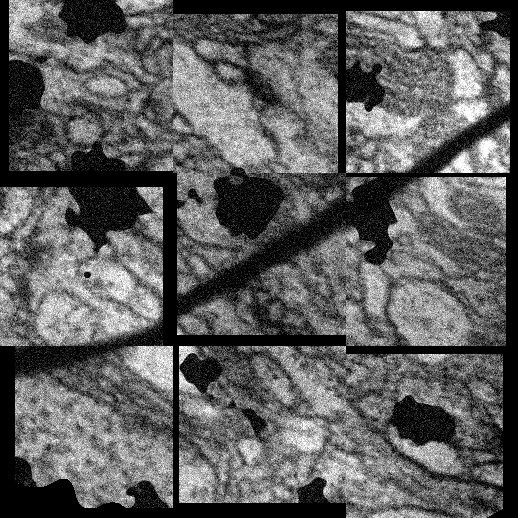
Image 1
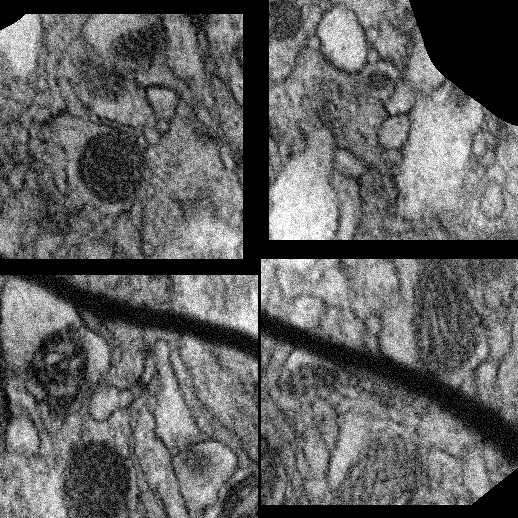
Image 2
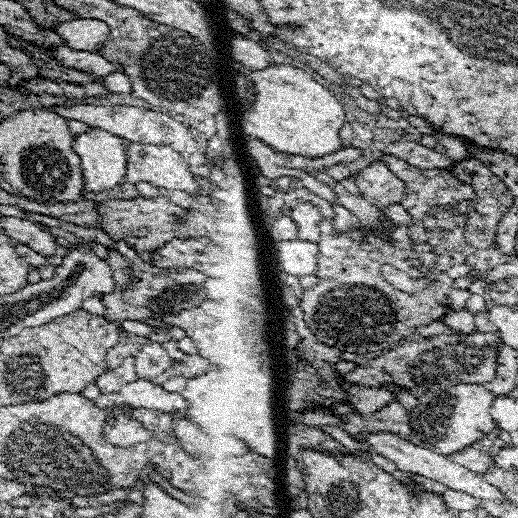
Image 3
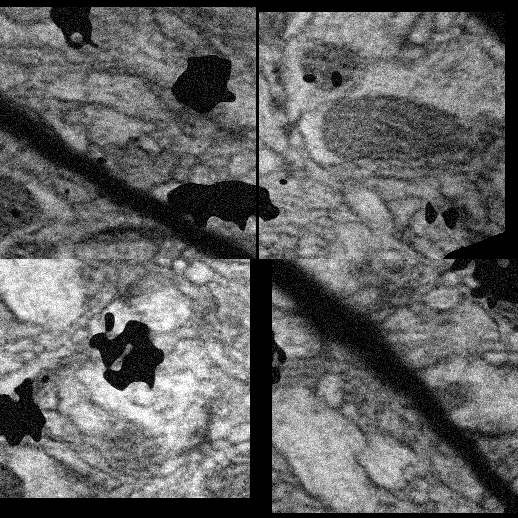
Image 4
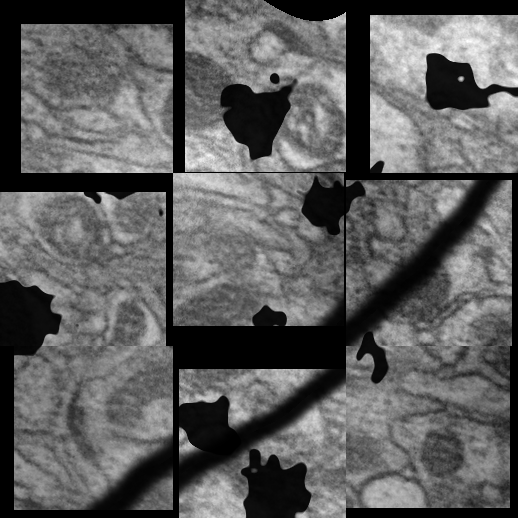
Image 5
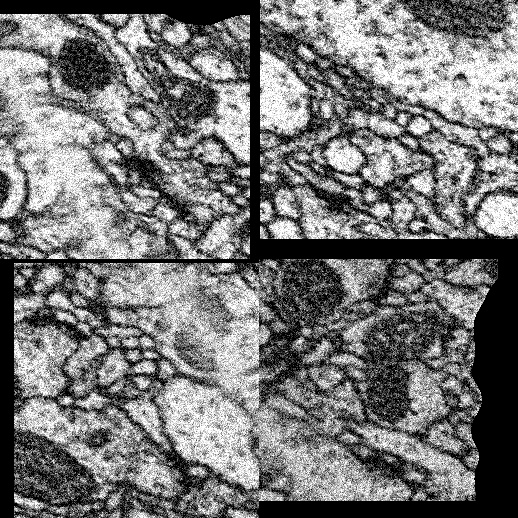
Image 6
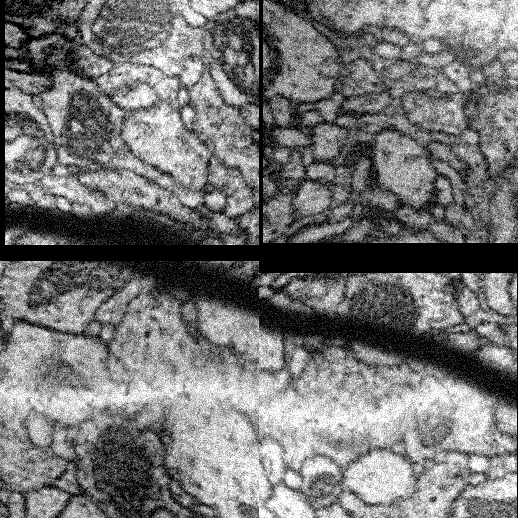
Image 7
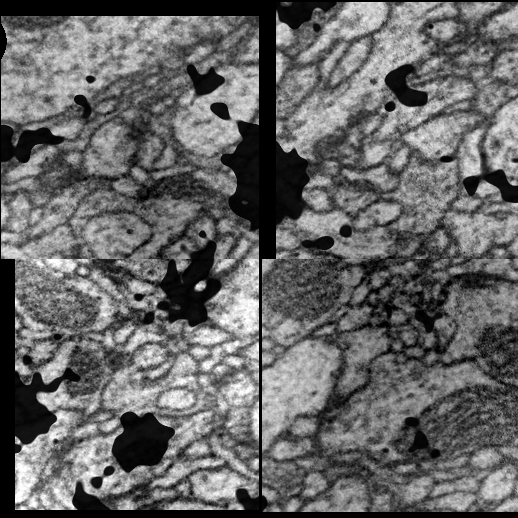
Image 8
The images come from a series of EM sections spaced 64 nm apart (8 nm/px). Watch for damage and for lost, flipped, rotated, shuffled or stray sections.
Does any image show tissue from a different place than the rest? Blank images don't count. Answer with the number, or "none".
none

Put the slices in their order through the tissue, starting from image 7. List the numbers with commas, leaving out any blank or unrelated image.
7, 5, 2, 3, 6, 4, 8, 1

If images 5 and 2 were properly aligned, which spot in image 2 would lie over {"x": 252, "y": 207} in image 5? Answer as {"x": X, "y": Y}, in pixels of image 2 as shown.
{"x": 174, "y": 350}

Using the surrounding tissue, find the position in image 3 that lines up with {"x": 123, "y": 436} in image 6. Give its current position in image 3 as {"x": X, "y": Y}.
{"x": 153, "y": 433}

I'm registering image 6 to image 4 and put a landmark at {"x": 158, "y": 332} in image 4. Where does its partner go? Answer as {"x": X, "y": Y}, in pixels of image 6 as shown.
{"x": 374, "y": 177}

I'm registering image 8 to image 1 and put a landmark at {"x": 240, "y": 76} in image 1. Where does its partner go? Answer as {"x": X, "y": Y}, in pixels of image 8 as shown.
{"x": 313, "y": 425}

